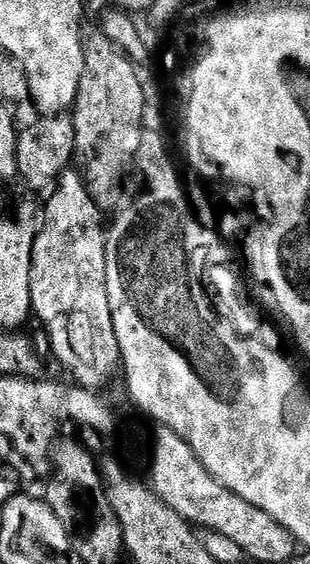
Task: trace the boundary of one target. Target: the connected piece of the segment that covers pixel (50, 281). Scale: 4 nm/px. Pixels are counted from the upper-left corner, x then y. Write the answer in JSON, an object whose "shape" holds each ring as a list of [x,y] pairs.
{"shape":[[[69,171],[56,182],[55,189],[52,190],[47,198],[48,206],[45,207],[44,213],[42,209],[42,224],[39,226],[36,234],[36,242],[34,243],[34,251],[32,252],[32,274],[30,275],[30,295],[32,296],[32,312],[35,320],[40,320],[44,324],[46,340],[51,346],[51,354],[55,355],[60,361],[61,370],[65,374],[69,373],[71,380],[75,382],[81,389],[90,389],[93,391],[104,391],[104,388],[112,381],[112,376],[117,376],[118,370],[121,368],[120,348],[118,347],[118,335],[114,335],[114,319],[110,311],[110,295],[106,291],[106,221],[104,225],[105,214],[102,212],[95,199],[92,198],[92,190],[89,182],[85,180],[79,172]]]}

